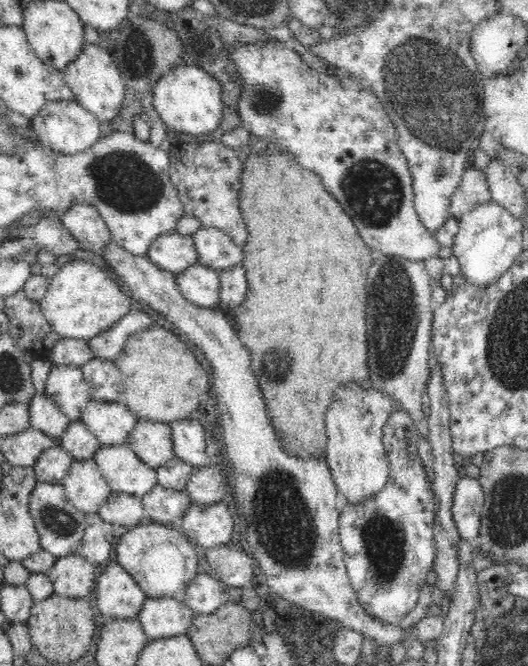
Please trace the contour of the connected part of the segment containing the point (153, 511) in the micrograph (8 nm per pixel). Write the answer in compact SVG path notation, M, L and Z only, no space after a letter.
M157 484L143 496L143 512L147 520L164 526L176 526L183 522L183 516L192 503L185 491L167 489Z

